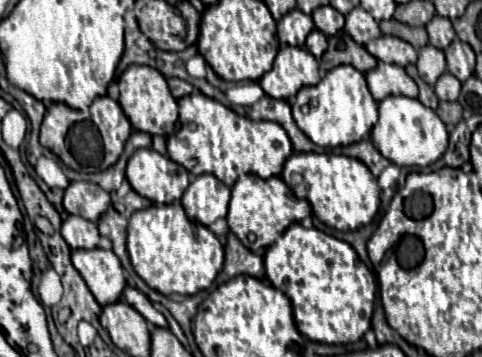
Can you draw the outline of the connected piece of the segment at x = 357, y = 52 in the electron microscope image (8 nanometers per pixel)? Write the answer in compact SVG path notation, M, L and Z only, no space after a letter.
M340 30L336 36L328 38L328 48L320 60L320 68L324 72L340 66L340 64L350 64L360 72L368 72L376 68L376 58L368 54L368 50L362 44L356 44L352 36L348 36L346 30Z

